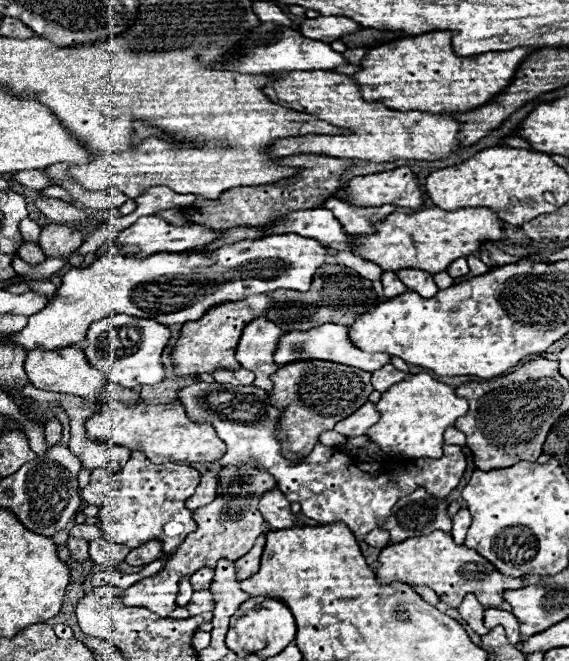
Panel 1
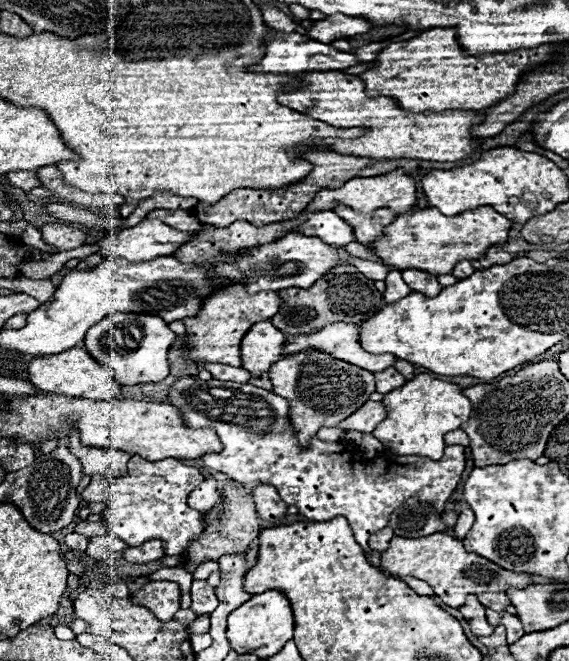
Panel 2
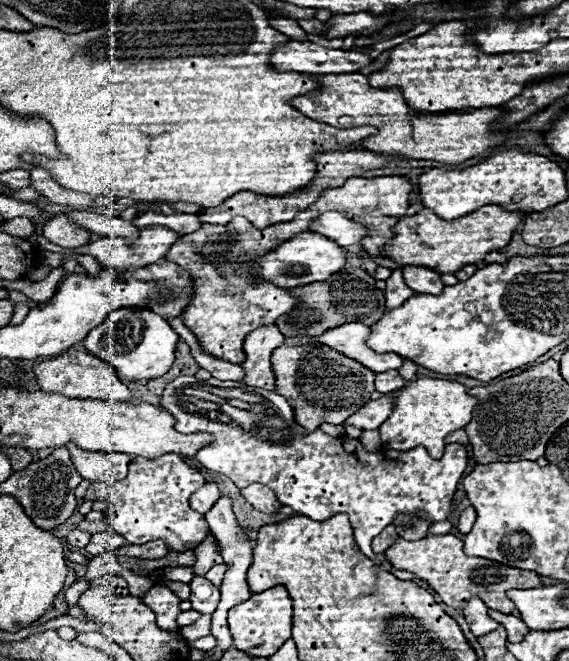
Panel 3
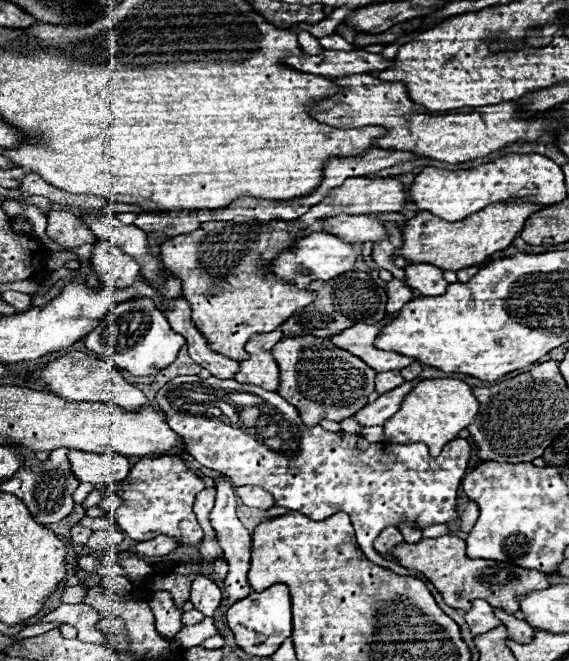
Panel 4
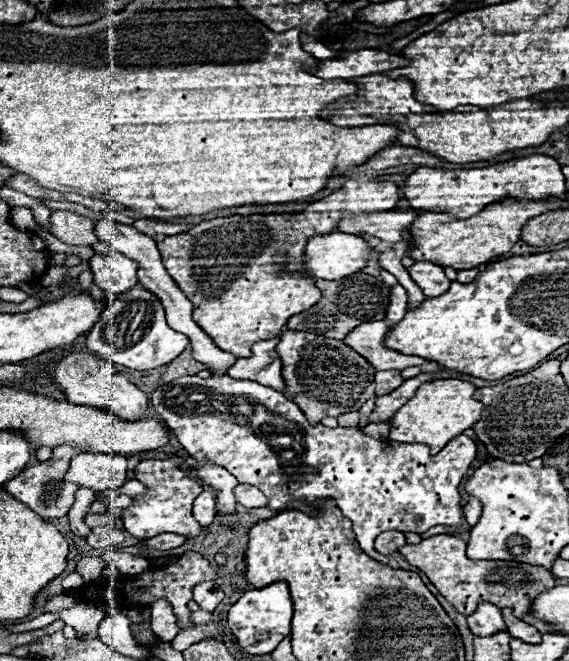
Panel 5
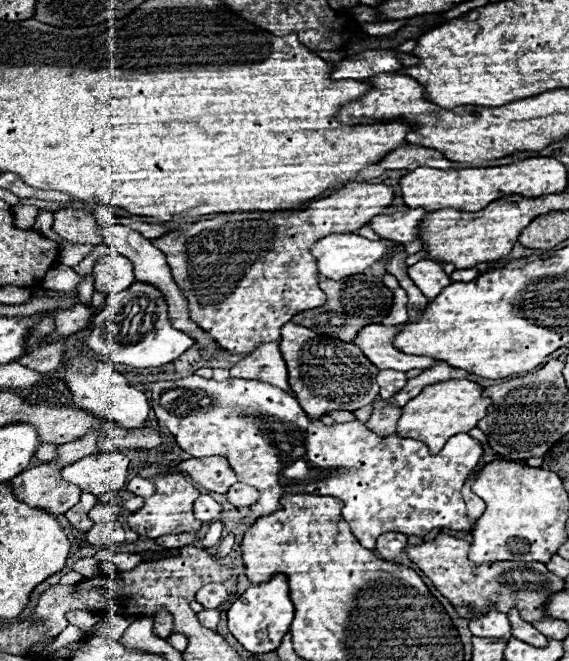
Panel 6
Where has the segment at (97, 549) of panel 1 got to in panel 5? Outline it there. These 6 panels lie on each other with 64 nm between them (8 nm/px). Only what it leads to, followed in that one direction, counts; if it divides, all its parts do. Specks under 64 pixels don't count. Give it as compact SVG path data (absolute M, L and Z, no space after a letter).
M98 526L98 528L92 528L92 532L86 536L86 540L92 548L110 550L124 540L124 532L116 526Z

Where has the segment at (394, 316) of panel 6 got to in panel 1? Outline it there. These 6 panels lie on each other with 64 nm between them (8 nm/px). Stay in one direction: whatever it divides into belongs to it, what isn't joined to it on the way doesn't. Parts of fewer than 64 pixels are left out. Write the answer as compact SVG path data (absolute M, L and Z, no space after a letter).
M384 272L382 284L384 284L384 298L396 298L396 296L408 292L408 288L400 282L396 272Z

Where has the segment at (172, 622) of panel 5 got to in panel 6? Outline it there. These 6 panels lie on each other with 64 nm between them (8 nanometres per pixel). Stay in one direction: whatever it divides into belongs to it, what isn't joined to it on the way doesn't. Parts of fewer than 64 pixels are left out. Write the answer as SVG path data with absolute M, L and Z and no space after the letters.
M160 610L154 618L154 632L160 636L160 638L168 638L172 634L172 616L166 614L164 610Z

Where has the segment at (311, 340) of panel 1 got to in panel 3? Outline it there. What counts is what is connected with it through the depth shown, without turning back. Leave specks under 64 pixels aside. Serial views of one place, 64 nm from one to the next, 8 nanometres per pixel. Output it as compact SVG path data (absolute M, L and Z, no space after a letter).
M342 324L334 330L326 330L322 336L314 338L318 342L328 344L336 352L342 352L344 356L364 364L372 372L384 372L384 370L398 370L404 364L404 358L398 354L376 354L372 348L366 346L366 338L370 336L370 328L364 324Z

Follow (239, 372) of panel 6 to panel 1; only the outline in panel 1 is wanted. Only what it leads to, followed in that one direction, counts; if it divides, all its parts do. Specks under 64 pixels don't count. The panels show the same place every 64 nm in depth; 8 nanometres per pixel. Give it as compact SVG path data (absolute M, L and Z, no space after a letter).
M256 318L244 328L240 344L236 348L236 360L240 366L252 370L256 374L254 386L266 392L272 390L270 374L278 368L274 364L274 352L282 334L284 332L276 324L268 322L266 318Z

